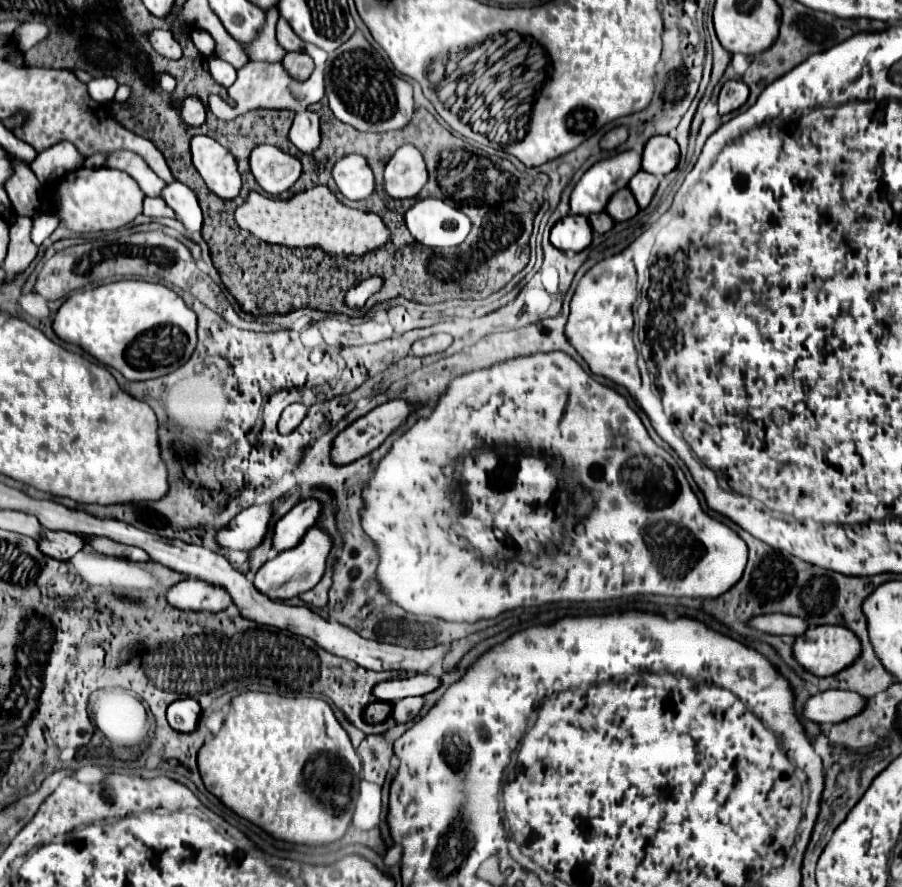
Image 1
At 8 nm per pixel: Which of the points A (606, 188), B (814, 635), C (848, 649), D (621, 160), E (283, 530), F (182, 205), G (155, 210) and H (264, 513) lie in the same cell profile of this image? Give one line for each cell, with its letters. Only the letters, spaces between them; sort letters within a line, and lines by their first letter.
A D
B C
E
F
G
H

